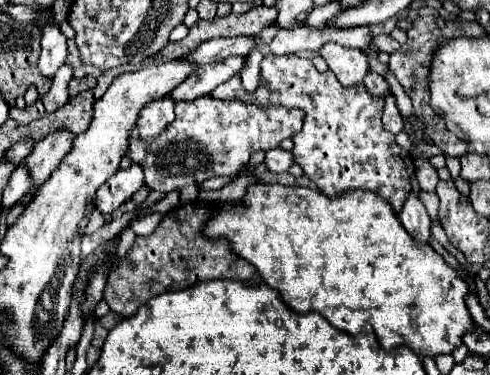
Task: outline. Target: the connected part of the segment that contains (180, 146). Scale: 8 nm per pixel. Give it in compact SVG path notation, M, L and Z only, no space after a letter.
M199 96L175 104L175 120L155 138L129 138L127 156L141 164L145 184L151 190L169 194L173 190L185 194L193 186L215 176L237 174L257 150L271 150L281 140L297 134L303 126L303 112L285 106L255 106L233 100L219 100L213 96Z

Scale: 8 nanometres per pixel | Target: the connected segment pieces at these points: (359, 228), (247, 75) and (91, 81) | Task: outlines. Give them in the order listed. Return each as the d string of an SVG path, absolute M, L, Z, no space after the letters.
M251 184L241 200L223 204L203 226L201 234L233 242L233 252L255 266L261 280L277 290L293 312L319 312L329 324L347 334L359 334L365 324L371 324L385 350L409 346L413 352L435 358L437 354L451 354L463 344L463 334L473 328L465 306L469 288L461 274L429 244L415 242L399 224L397 214L389 210L389 204L369 190L347 190L341 196L325 196L319 190L303 186Z
M253 48L245 58L245 64L241 70L241 80L243 80L243 86L247 92L253 92L257 88L257 76L259 76L261 60L263 60L263 54L259 48Z
M87 74L83 78L73 78L71 80L71 96L77 96L79 92L85 92L85 90L91 90L97 86L97 78Z

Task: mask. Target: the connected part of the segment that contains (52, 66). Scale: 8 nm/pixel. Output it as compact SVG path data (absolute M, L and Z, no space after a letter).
M57 24L43 26L41 38L41 56L39 56L39 70L45 76L53 76L67 60L67 38L59 30Z

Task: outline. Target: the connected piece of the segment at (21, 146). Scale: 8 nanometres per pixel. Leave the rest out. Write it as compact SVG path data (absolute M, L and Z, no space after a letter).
M17 142L17 146L13 146L13 150L9 150L9 154L3 158L3 160L11 160L11 162L23 162L29 152L33 150L33 144L31 142Z

